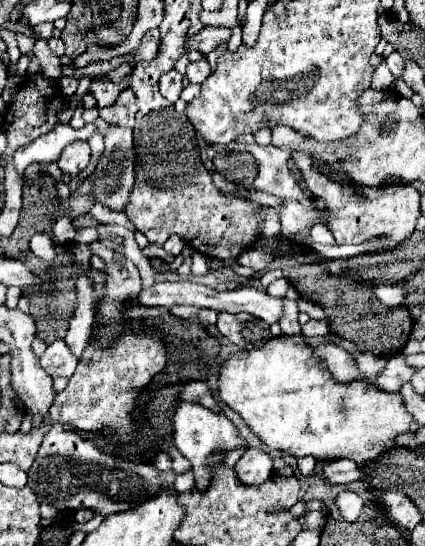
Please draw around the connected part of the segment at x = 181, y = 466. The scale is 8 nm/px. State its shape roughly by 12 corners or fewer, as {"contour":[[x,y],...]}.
{"contour":[[175,447],[169,451],[175,473],[187,473],[191,465]]}

